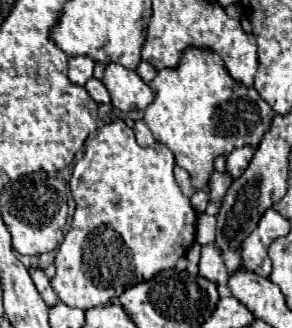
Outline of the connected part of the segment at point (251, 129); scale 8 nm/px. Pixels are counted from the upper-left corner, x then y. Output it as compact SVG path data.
M196 47L186 49L176 69L160 69L156 73L154 81L150 83L150 89L154 91L154 101L144 111L144 123L152 131L154 139L158 143L164 143L174 153L176 165L190 173L194 191L208 189L210 175L214 173L214 159L218 155L228 155L232 149L244 147L248 143L256 147L262 141L264 133L270 129L274 117L274 111L258 95L258 91L248 89L238 81L234 81L226 71L224 61L208 49L196 49Z

